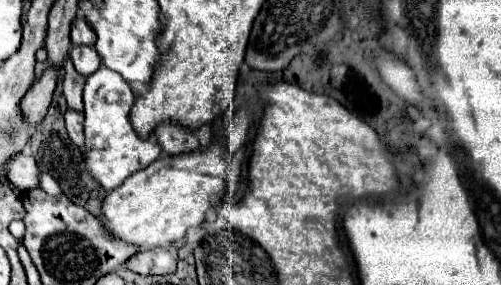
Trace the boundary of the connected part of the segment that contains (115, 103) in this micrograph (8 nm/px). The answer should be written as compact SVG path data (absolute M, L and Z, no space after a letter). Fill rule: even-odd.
M104 64L88 76L84 86L84 134L86 134L86 168L110 192L118 188L128 176L150 166L162 152L154 136L140 138L130 122L130 110L136 94L118 72L108 70Z

